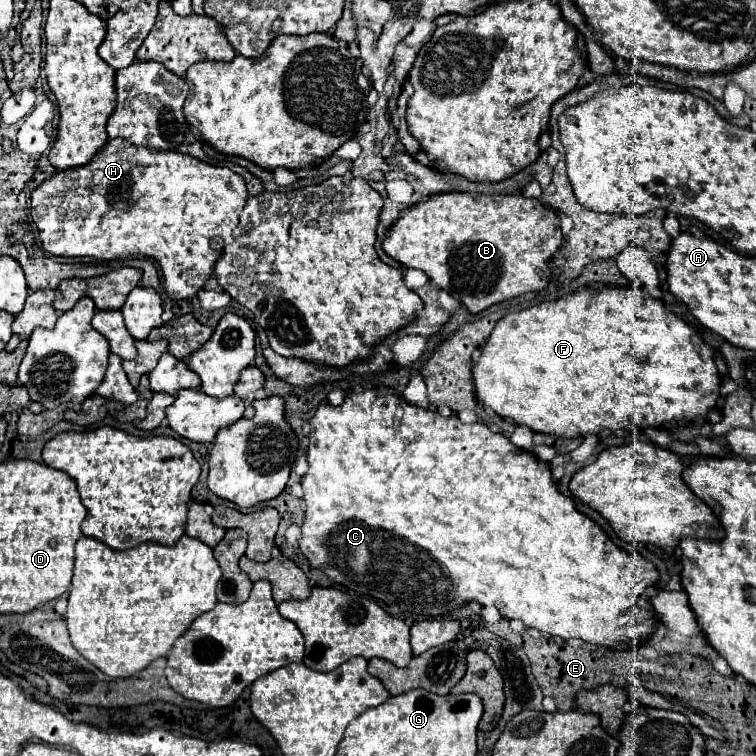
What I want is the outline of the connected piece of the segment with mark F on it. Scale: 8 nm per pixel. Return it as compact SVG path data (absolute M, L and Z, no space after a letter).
M585 288L573 294L567 294L553 302L541 302L537 306L511 312L503 316L491 336L487 338L485 346L481 348L479 360L473 364L473 382L475 394L483 400L495 414L503 418L511 418L515 424L529 426L533 432L555 434L561 438L585 436L585 434L599 434L603 428L607 430L643 430L648 427L660 427L679 420L693 420L697 416L705 416L709 408L715 406L719 398L719 372L715 366L714 351L703 341L697 329L677 315L667 312L662 300L652 298L640 288Z

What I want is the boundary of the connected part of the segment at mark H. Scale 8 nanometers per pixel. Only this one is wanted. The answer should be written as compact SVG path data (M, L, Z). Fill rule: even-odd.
M109 138L105 142L105 146L91 158L89 164L85 166L77 166L77 168L69 168L69 170L57 170L53 176L49 176L47 180L43 180L33 192L31 192L31 218L39 228L39 238L43 244L43 250L47 250L51 256L91 256L91 258L99 258L99 260L115 260L115 258L127 258L131 254L143 254L147 258L155 258L161 266L163 278L165 278L165 290L171 296L171 300L183 300L183 298L193 298L201 286L205 284L205 280L213 274L213 264L219 258L219 254L223 252L223 248L227 244L233 242L233 228L239 222L239 214L245 206L247 200L247 188L245 188L245 180L231 172L229 168L219 168L219 166L211 166L205 164L197 158L191 158L187 154L175 152L175 150L149 150L145 146L135 146L125 138Z

